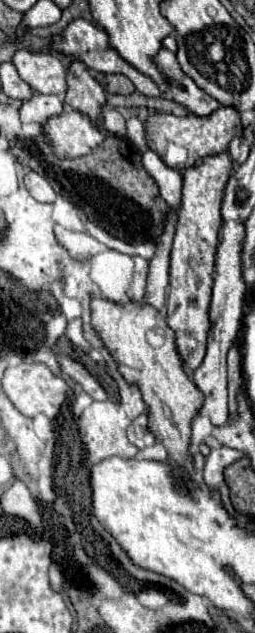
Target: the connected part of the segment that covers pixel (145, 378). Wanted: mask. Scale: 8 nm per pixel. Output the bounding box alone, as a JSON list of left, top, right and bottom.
[91,299,203,461]

